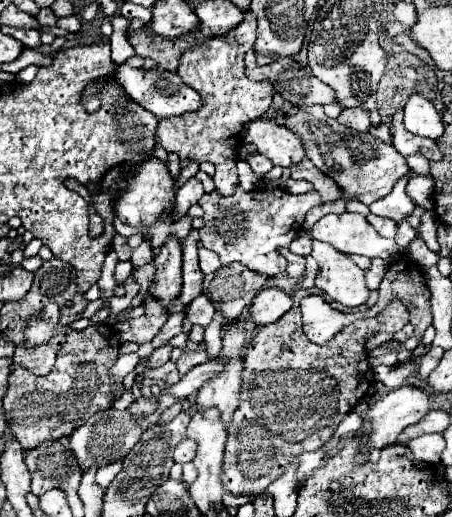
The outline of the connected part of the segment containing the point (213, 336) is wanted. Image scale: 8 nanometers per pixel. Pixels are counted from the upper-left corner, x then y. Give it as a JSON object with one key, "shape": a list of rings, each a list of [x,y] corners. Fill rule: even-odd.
{"shape":[[[215,310],[211,324],[205,328],[205,342],[207,342],[207,354],[209,358],[213,358],[219,348],[221,348],[221,324],[223,324],[223,314],[219,310]]]}

